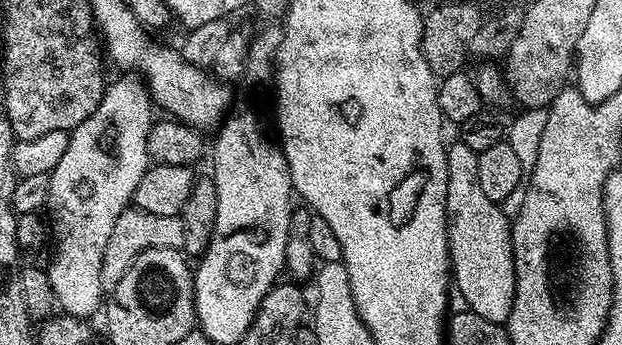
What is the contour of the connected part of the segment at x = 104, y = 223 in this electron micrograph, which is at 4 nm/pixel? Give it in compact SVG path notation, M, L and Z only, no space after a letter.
M124 74L121 80L116 80L104 89L102 102L77 128L72 129L66 154L62 154L58 166L48 173L48 203L49 212L56 221L50 224L50 232L56 235L56 245L52 248L52 265L47 265L46 271L50 278L50 286L54 293L55 303L61 313L92 318L102 308L100 295L105 295L102 286L102 254L106 250L106 242L110 238L110 230L114 230L114 222L133 203L138 182L142 182L144 172L150 167L148 159L148 135L154 123L154 105L148 89L144 87L143 79L132 74Z

